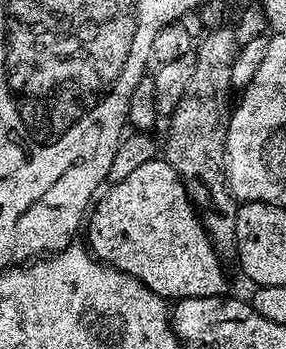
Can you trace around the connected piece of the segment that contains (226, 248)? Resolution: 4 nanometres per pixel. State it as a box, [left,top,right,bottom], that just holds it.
[162,25,238,260]

